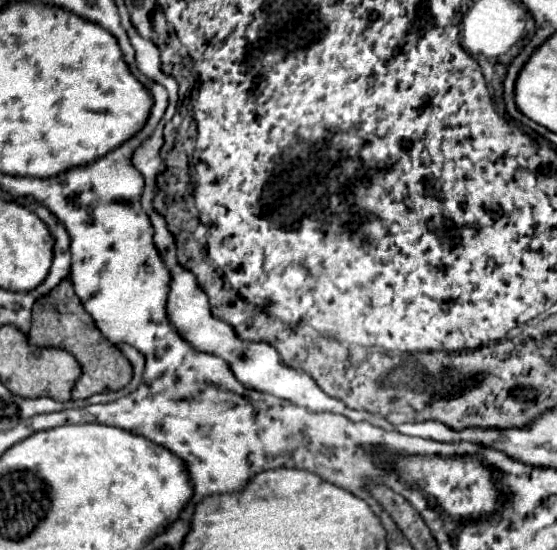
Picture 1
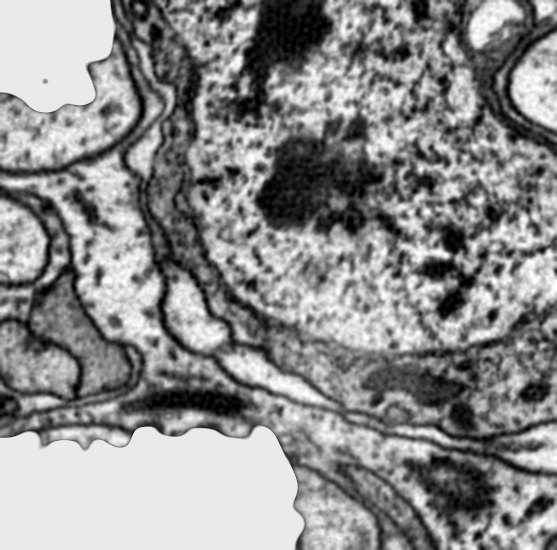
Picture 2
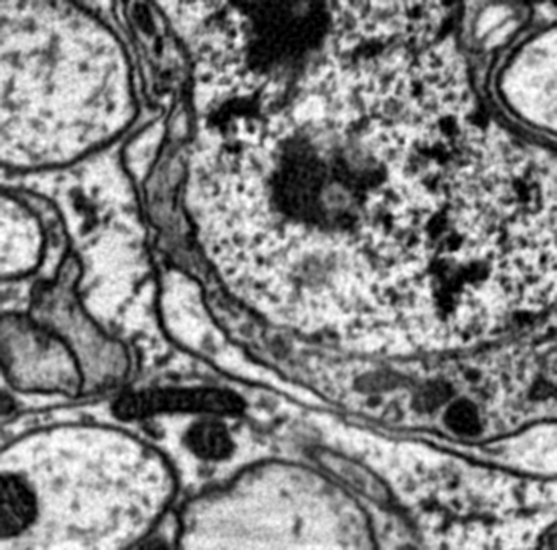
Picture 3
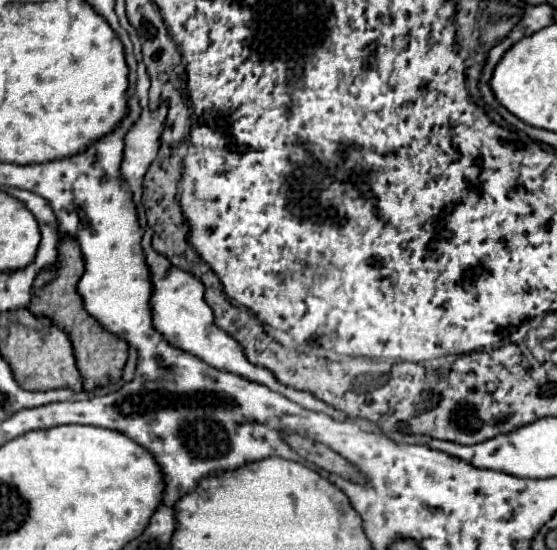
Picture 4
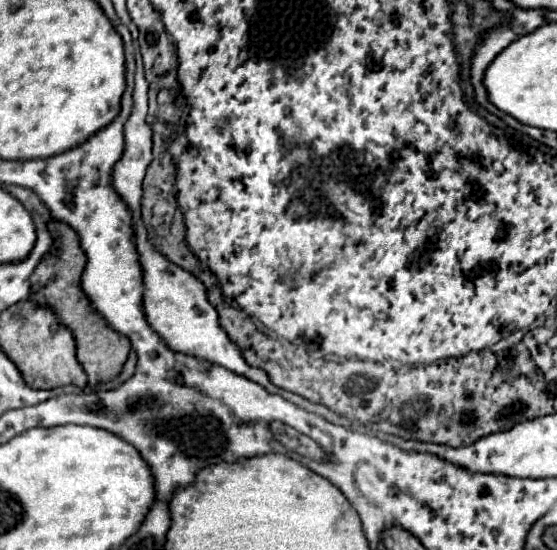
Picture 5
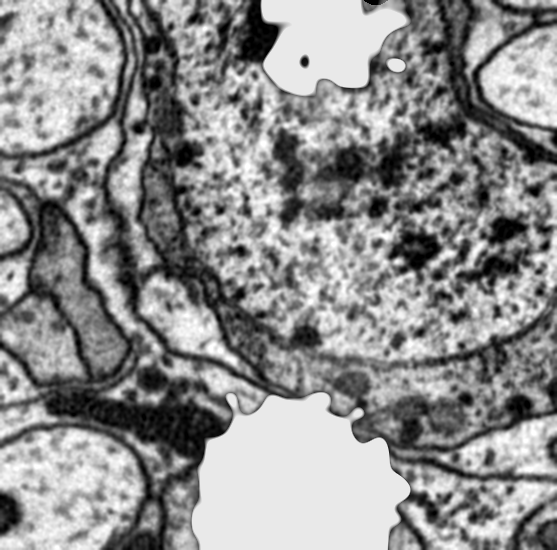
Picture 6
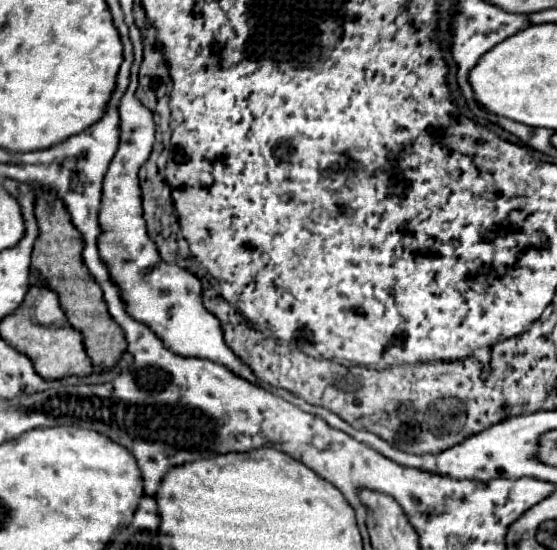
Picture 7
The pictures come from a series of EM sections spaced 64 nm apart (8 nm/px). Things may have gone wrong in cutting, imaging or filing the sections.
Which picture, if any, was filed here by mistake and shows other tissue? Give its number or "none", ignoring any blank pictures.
none

